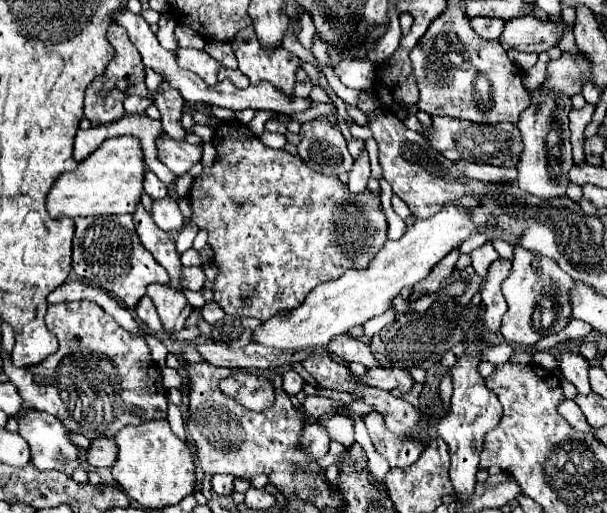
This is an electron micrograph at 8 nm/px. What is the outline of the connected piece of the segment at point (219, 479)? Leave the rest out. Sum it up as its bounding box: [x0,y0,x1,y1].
[211,474,233,496]

